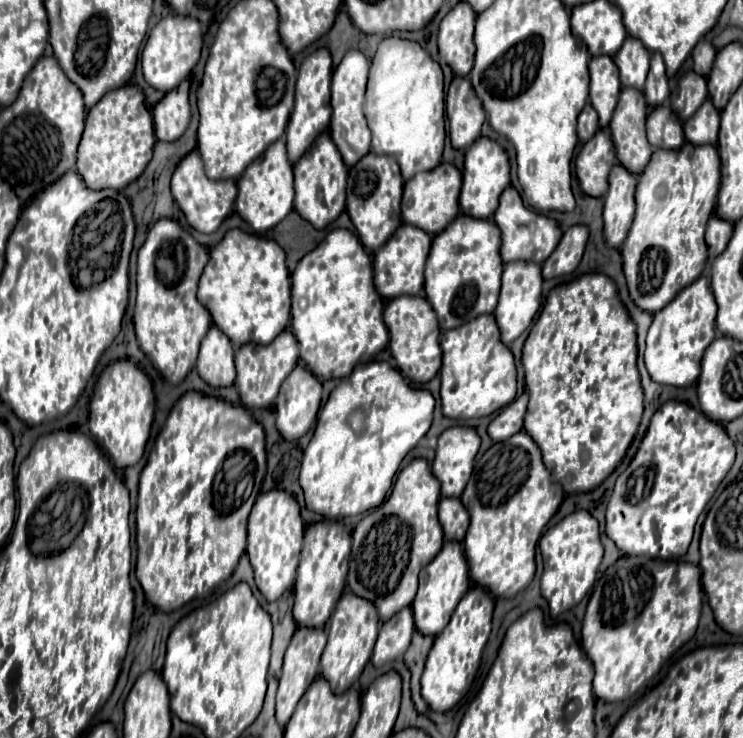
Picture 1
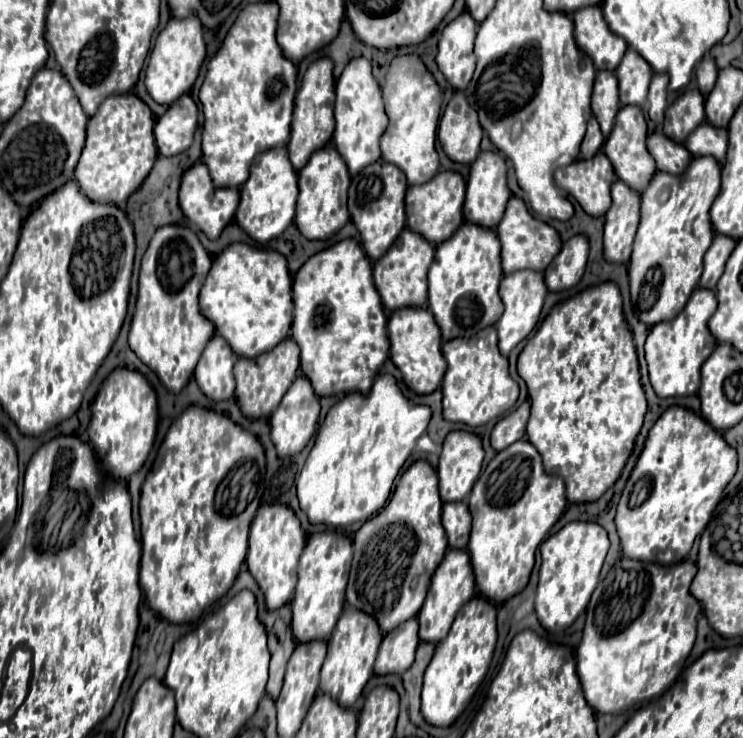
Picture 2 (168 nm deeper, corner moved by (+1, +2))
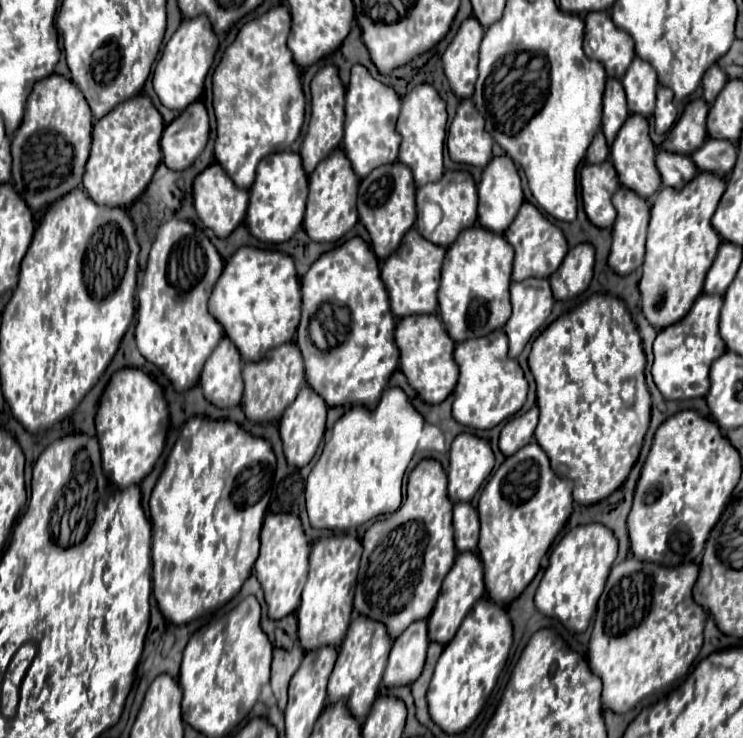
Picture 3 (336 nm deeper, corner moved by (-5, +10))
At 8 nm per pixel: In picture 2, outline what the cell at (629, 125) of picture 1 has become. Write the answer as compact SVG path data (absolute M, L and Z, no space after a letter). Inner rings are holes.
M623 106L619 110L619 114L615 118L615 126L613 126L613 130L611 130L611 134L609 134L609 138L603 146L603 152L611 160L617 178L621 182L625 182L631 190L637 190L637 192L645 190L645 186L649 186L649 178L653 178L653 174L657 172L655 160L647 152L645 140L647 140L647 122L645 122L645 116L643 116L641 108Z

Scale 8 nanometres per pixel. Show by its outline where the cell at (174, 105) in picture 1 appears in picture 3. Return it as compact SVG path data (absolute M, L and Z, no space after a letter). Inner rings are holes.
M201 100L191 102L163 130L163 162L171 170L185 170L209 140L209 116Z

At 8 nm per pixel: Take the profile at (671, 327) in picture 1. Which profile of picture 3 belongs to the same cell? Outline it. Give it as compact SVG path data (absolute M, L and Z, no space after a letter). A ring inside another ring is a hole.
M703 292L683 320L659 330L653 342L655 362L651 374L665 400L687 400L707 394L709 366L715 358L719 358L725 352L725 342L719 336L721 306L723 306L723 296Z

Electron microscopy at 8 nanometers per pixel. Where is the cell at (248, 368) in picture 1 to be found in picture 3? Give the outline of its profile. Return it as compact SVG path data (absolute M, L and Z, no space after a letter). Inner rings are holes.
M285 342L275 350L269 350L267 358L259 362L247 362L243 366L243 382L245 382L245 394L241 404L245 416L253 422L279 422L283 410L295 400L295 394L305 384L301 350L297 348L295 342Z

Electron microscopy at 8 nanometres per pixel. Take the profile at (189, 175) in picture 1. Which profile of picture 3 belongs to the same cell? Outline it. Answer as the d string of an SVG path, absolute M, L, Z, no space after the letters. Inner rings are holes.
M213 162L193 182L193 204L201 222L209 226L219 238L225 238L243 222L243 214L247 212L247 190L237 188L225 170Z

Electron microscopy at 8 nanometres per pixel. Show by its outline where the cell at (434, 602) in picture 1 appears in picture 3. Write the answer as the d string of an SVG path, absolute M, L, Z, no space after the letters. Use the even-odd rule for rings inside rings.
M459 552L457 558L455 558L453 568L449 570L449 574L443 580L443 588L441 588L441 594L435 602L435 608L427 618L429 638L439 642L439 644L447 644L455 636L459 624L463 622L463 618L471 610L471 606L483 596L483 592L485 592L483 564L481 564L479 556L475 552Z

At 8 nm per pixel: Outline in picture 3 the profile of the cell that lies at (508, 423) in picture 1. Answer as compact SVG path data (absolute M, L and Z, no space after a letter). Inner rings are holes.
M533 406L525 414L511 418L503 426L501 436L499 436L499 448L505 456L515 454L515 450L519 450L521 446L525 446L527 442L533 440L533 430L537 426L537 416L539 416L539 410L537 410L537 406Z

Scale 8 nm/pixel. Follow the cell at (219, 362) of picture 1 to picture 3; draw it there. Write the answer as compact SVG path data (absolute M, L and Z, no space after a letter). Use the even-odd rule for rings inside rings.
M223 336L217 348L207 358L201 372L201 388L211 404L219 408L229 408L241 402L241 366L243 362L237 346L227 336Z

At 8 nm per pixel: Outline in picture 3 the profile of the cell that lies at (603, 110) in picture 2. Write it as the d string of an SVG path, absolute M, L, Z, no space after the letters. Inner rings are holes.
M607 78L605 94L603 94L603 134L607 138L607 144L613 142L615 134L627 120L629 110L625 102L625 90L621 80Z

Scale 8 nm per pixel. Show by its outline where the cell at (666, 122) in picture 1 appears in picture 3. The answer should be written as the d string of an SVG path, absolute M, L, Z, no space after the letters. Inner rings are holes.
M669 150L657 152L657 168L663 178L663 186L683 186L697 174L697 166L687 154L675 154Z

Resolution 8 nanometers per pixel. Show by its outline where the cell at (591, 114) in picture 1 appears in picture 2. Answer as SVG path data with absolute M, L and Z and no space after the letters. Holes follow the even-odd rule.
M595 118L589 120L589 126L587 126L587 134L585 134L585 140L581 144L581 158L593 158L593 154L597 154L603 146L603 134L599 130L599 124Z

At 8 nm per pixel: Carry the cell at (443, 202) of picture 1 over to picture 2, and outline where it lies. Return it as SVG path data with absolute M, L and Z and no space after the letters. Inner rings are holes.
M439 172L433 180L421 186L409 186L405 196L405 214L409 230L421 234L433 246L451 238L457 226L463 222L463 200L465 200L465 180L457 172Z

